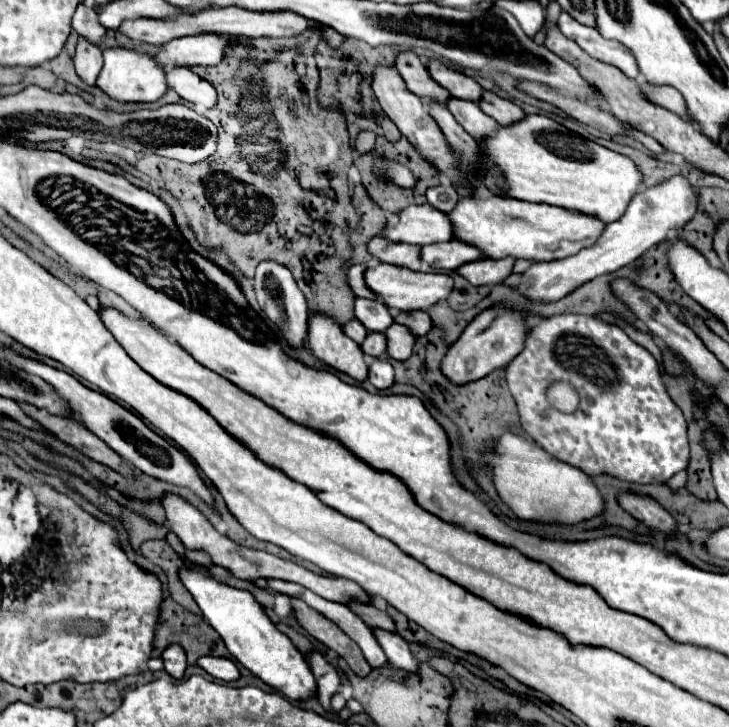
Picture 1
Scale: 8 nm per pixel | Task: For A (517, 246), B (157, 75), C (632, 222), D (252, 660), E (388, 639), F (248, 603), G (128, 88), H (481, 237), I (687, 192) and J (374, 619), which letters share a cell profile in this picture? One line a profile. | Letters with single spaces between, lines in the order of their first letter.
A H
B G
C I
D F
E
J

